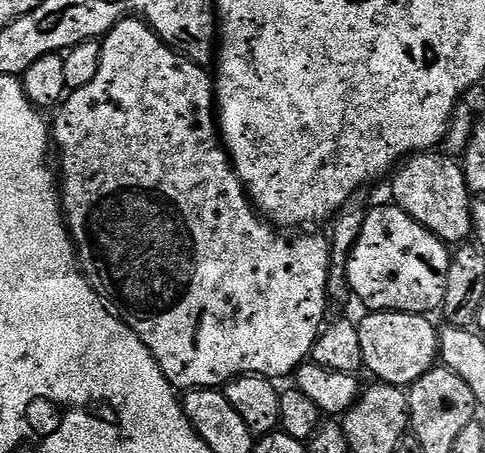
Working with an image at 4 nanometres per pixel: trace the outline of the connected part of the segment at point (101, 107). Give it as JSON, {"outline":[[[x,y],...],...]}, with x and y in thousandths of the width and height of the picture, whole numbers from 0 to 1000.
{"outline":[[[262,38],[249,42],[239,57],[208,88],[210,124],[206,126],[206,152],[198,152],[198,170],[190,170],[190,179],[181,179],[181,188],[171,192],[155,192],[138,208],[132,225],[126,230],[124,243],[118,247],[120,265],[107,272],[107,316],[115,327],[115,342],[128,349],[128,386],[124,377],[124,437],[128,442],[128,464],[136,486],[138,501],[144,503],[144,525],[153,530],[155,547],[161,556],[161,578],[167,587],[171,607],[186,625],[212,669],[243,698],[252,711],[262,713],[280,735],[280,744],[289,744],[289,753],[297,753],[297,762],[313,779],[313,788],[330,806],[330,815],[338,823],[344,841],[361,854],[369,865],[381,868],[402,861],[410,854],[437,854],[443,859],[464,857],[466,848],[478,837],[491,837],[499,828],[542,828],[544,834],[559,841],[573,841],[579,828],[604,830],[625,801],[641,790],[647,773],[647,757],[668,728],[672,704],[672,664],[676,667],[674,634],[678,629],[680,545],[682,530],[670,519],[631,519],[639,514],[614,514],[606,530],[596,536],[588,528],[584,512],[567,501],[563,492],[551,488],[528,464],[522,448],[515,446],[513,430],[507,428],[507,413],[495,400],[495,391],[482,380],[482,362],[474,358],[474,342],[468,338],[458,311],[458,300],[449,287],[449,267],[445,260],[445,183],[425,159],[423,146],[398,139],[394,130],[386,130],[381,121],[365,115],[359,106],[324,77],[324,73],[303,55],[297,42],[282,38]]]}

